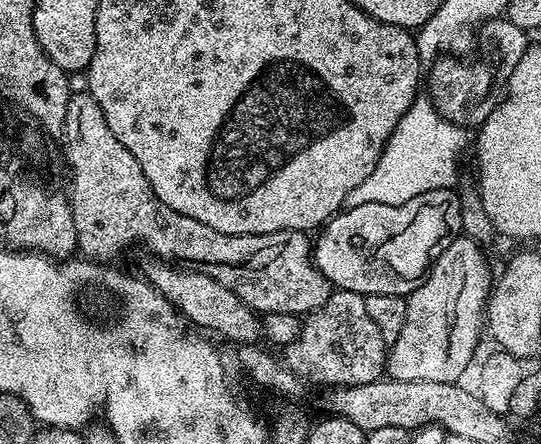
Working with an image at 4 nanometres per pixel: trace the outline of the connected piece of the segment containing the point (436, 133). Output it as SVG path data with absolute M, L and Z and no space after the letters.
M417 98L410 110L402 114L398 126L394 126L370 178L350 190L347 207L370 202L401 204L410 202L410 198L418 198L418 194L426 194L426 190L452 188L460 172L460 155L467 148L469 151L469 129L444 120L428 98Z

